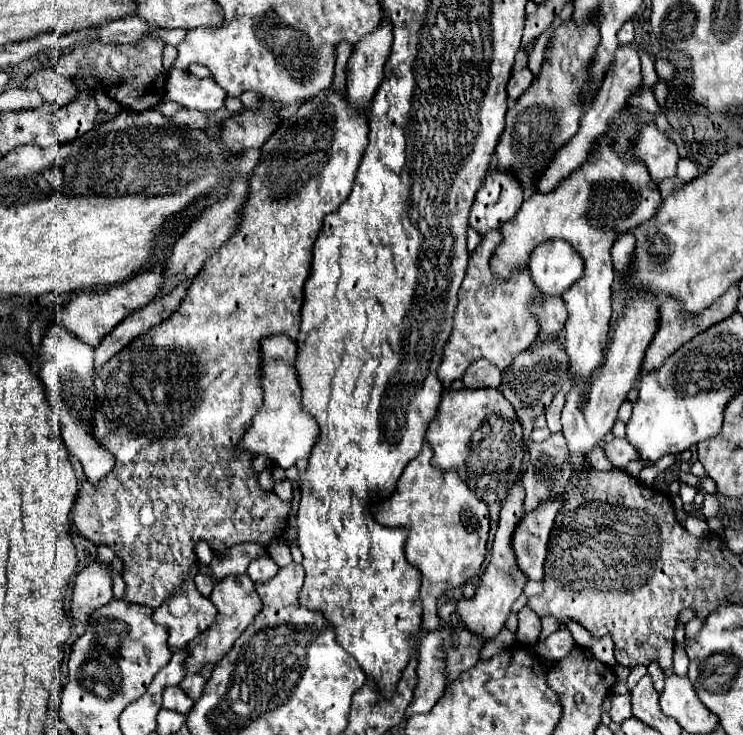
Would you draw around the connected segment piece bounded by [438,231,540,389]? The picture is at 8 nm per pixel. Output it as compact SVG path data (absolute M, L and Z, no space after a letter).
M500 231L486 233L482 237L482 243L470 255L466 279L462 281L462 287L458 291L454 331L444 349L444 361L438 369L438 375L446 389L450 387L452 379L460 379L468 365L480 357L486 357L498 369L510 367L514 357L526 351L530 343L536 339L538 325L532 313L528 311L528 301L534 299L540 291L534 287L530 273L524 271L520 273L520 277L512 277L508 285L504 285L502 281L492 281L492 273L488 273L488 257L492 255L492 249L496 249L500 241L502 241Z

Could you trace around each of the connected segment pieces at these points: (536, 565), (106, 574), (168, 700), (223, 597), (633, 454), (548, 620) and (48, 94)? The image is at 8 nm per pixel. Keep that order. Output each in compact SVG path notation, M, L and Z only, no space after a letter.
M566 493L556 499L542 501L534 511L524 513L512 535L512 549L518 569L532 581L544 579L544 559L554 527L554 519L566 503Z
M90 563L84 567L74 581L70 615L82 623L88 623L88 617L102 605L112 599L112 579L108 565Z
M166 687L164 689L164 709L178 711L182 715L188 715L190 709L194 707L194 701L186 697L186 693L180 687Z
M246 573L236 575L236 577L226 577L224 581L218 581L214 585L210 601L216 605L218 617L216 617L212 627L208 627L204 633L200 633L196 639L192 639L184 647L186 673L200 673L202 669L208 669L208 667L212 669L216 663L220 663L222 657L232 649L234 641L246 631L246 627L254 621L256 613L262 609L262 601L260 601L260 597L254 589L252 579Z
M614 439L612 443L608 443L604 447L604 453L612 461L612 465L618 469L624 469L630 461L640 461L638 449L632 443L628 443L626 439Z
M546 616L541 618L541 628L539 639L544 639L556 631L559 624L555 617Z
M40 69L34 71L22 87L30 87L30 89L38 89L40 95L50 101L54 107L64 107L70 105L78 95L80 89L70 81L60 77L54 69Z

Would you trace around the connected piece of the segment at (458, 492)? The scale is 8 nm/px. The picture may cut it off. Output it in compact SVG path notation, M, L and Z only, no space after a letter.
M424 445L422 453L412 459L400 481L396 491L392 493L392 497L388 497L388 501L382 501L376 505L376 519L388 527L406 527L410 529L408 539L406 539L406 559L410 565L418 567L422 573L422 589L420 589L420 597L422 597L422 633L418 637L418 645L422 641L422 637L430 631L436 631L440 625L440 619L436 615L436 601L440 598L445 590L453 589L464 585L478 571L480 565L486 557L486 541L488 541L488 529L490 529L490 517L488 517L488 507L484 505L484 501L480 501L474 493L470 493L464 485L464 481L460 481L460 477L454 471L440 471L434 469L430 465L430 447Z

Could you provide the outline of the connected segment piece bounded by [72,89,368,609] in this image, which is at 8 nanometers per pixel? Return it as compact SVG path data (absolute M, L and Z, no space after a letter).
M328 89L324 97L316 97L316 99L306 101L262 145L262 157L260 157L258 165L252 171L250 191L248 191L248 197L244 201L244 207L240 209L240 223L236 227L236 233L208 259L208 265L204 265L204 269L200 271L200 277L196 277L192 281L192 285L188 287L188 293L184 295L180 307L172 313L172 317L168 317L160 325L152 327L150 333L144 333L144 335L136 337L116 357L112 357L104 367L100 367L96 371L96 387L94 387L94 391L96 391L96 403L100 403L100 405L96 405L94 413L92 413L92 421L90 421L92 423L92 435L96 437L96 441L108 453L114 455L116 463L114 463L114 469L102 481L98 481L98 485L94 485L90 481L82 483L82 487L78 491L78 497L76 497L76 505L74 505L72 525L76 527L80 537L92 541L94 545L108 545L116 553L116 557L122 559L122 563L124 563L124 575L122 577L124 577L124 583L126 583L124 601L148 605L152 609L162 605L186 581L188 567L192 565L192 561L196 561L194 545L200 539L208 541L214 551L224 551L224 549L228 549L228 547L232 547L236 543L244 543L244 541L256 541L260 545L268 545L270 539L274 539L274 537L284 533L288 511L290 511L290 503L280 503L280 499L274 493L260 489L256 477L252 475L252 457L246 455L246 453L236 451L236 445L242 439L244 431L248 429L248 423L256 415L256 411L260 407L260 401L262 401L260 371L258 371L258 365L260 365L260 339L262 337L270 337L270 335L282 335L282 333L288 335L290 339L298 337L298 331L300 331L300 307L302 307L302 287L304 287L306 277L310 275L310 261L312 261L314 241L318 239L318 233L322 229L324 217L328 213L334 213L338 209L338 205L348 199L348 193L350 193L350 189L354 185L356 171L358 171L358 165L362 161L366 143L368 143L366 117L348 105L348 101L344 97L344 91L334 93L332 89Z

